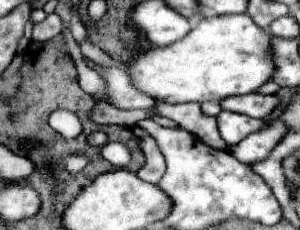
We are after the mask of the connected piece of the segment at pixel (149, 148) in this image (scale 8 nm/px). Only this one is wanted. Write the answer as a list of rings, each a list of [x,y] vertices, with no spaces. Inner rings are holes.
[[[151,136],[141,138],[141,150],[143,150],[147,162],[145,162],[145,166],[137,172],[137,176],[143,178],[145,182],[159,184],[159,180],[161,180],[161,176],[163,176],[163,170],[165,170],[163,154],[159,154],[159,148],[155,146],[155,140],[153,140]]]

